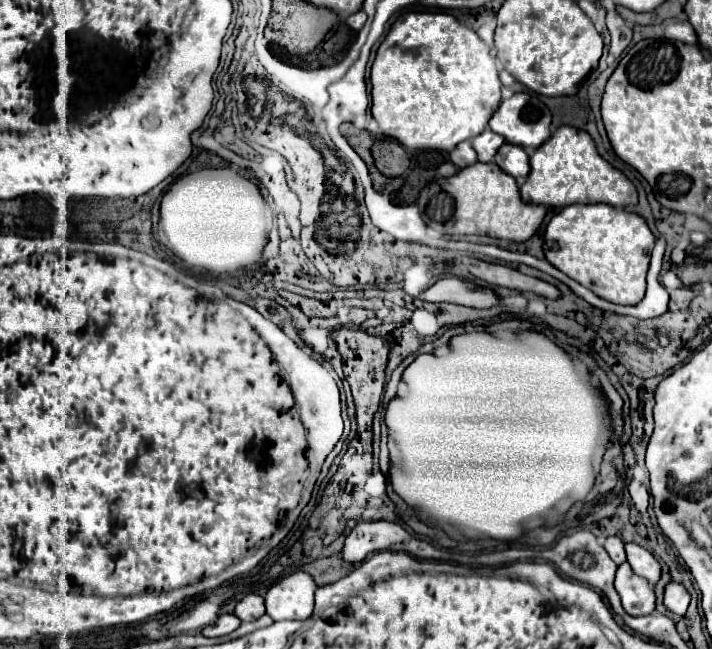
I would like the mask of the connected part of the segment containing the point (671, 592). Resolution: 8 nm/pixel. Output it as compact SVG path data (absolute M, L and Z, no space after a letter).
M675 581L667 583L667 587L665 587L665 607L667 609L671 609L677 615L685 615L689 599L691 597L681 583L675 583Z

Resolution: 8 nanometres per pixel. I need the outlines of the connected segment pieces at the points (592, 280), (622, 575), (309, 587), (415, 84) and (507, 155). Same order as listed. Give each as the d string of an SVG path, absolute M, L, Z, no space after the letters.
M569 205L547 223L543 253L553 267L565 271L565 275L577 279L577 283L589 287L605 301L613 301L617 305L637 305L645 295L645 275L653 243L655 237L649 231L645 219L635 213L627 213L611 205Z
M629 563L619 565L617 577L615 577L615 589L621 597L623 609L629 615L639 617L639 615L649 615L655 611L653 587L645 583L645 579L641 579L639 575L635 575Z
M297 571L275 583L265 595L267 615L273 621L307 619L313 613L313 593L317 585L311 575Z
M401 13L397 17L397 21L391 25L389 33L385 35L383 43L377 49L377 57L371 65L371 83L373 83L373 91L371 91L371 113L377 119L383 135L397 139L401 145L408 151L412 150L437 150L437 151L453 151L461 141L465 139L473 139L477 137L485 127L487 121L491 119L493 111L497 111L499 103L501 103L501 81L499 81L499 69L495 63L495 57L491 57L491 49L477 37L475 31L459 25L455 21L455 17L447 15L447 13Z
M503 143L503 147L495 155L495 163L511 177L527 177L531 169L525 149L511 143Z

